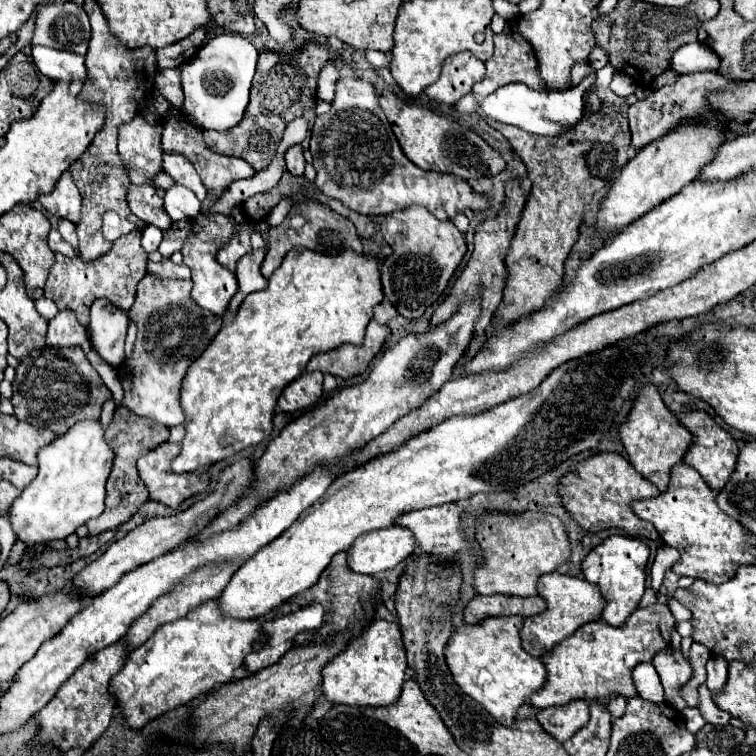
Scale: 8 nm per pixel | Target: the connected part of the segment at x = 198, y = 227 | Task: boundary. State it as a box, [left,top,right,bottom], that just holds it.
[180,212,236,314]

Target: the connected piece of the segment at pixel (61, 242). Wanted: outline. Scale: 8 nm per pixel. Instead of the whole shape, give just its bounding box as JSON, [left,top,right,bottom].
[48,230,78,258]

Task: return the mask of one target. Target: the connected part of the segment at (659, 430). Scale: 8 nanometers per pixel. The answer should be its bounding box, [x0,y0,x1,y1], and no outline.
[618,384,692,492]

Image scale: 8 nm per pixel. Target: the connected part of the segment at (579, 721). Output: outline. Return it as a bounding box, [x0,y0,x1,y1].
[536,700,588,742]

